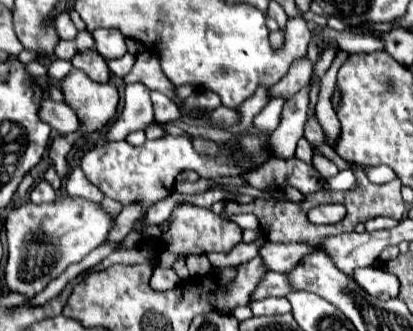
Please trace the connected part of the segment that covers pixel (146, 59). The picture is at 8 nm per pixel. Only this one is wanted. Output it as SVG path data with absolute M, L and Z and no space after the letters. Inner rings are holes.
M143 51L137 55L133 71L123 79L125 83L143 83L149 89L157 89L165 93L171 101L175 101L175 85L165 77L165 73L159 67L159 61L153 53Z

